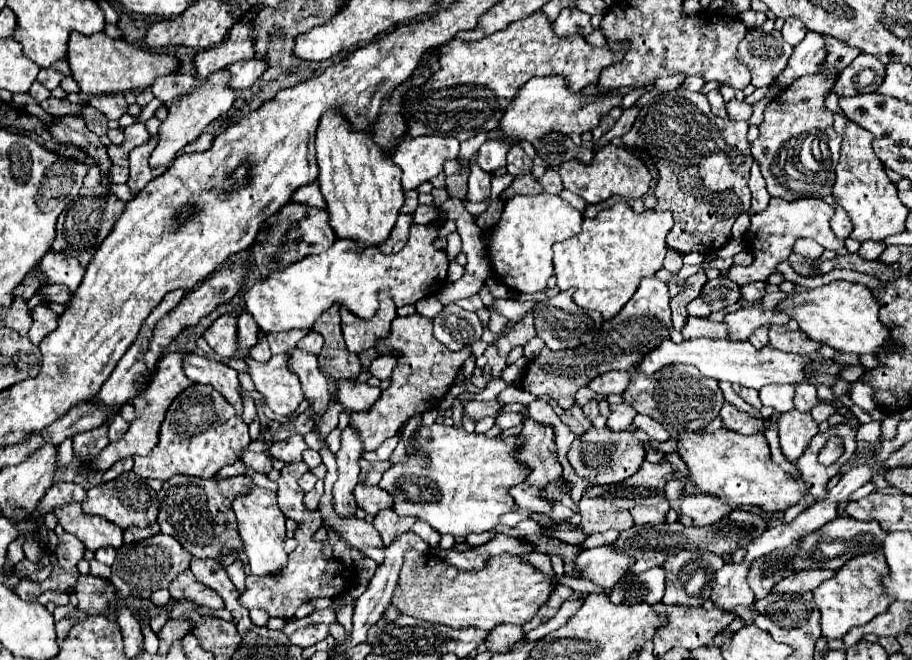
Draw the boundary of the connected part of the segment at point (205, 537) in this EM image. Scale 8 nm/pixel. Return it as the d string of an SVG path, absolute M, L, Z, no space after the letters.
M185 474L171 476L163 488L157 494L159 500L159 514L157 524L161 526L163 534L175 536L183 546L187 546L193 554L201 552L205 546L205 556L195 558L213 558L217 560L221 556L223 544L231 550L237 550L237 522L235 514L231 510L231 502L237 494L245 492L249 488L251 480L245 476L231 476L231 478L191 478Z

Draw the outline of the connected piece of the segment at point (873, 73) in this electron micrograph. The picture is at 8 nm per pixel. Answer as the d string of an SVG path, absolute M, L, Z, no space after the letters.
M859 54L837 78L835 92L839 96L855 96L863 92L877 92L885 78L885 66L879 58L869 54Z

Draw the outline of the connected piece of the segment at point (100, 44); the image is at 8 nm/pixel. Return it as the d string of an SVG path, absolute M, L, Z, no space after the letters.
M71 32L67 44L67 62L71 68L71 76L79 84L81 92L87 96L103 96L103 94L117 94L127 90L143 90L149 88L157 76L171 74L177 70L179 62L175 56L169 54L151 54L139 50L137 46L125 42L123 38L109 38L103 32L83 36Z

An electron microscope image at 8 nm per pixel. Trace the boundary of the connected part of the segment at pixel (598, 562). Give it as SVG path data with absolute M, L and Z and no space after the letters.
M609 546L591 548L591 550L583 550L575 558L575 572L577 572L575 576L591 580L605 594L605 590L609 592L613 584L627 572L631 562L633 560L629 556L617 554Z

